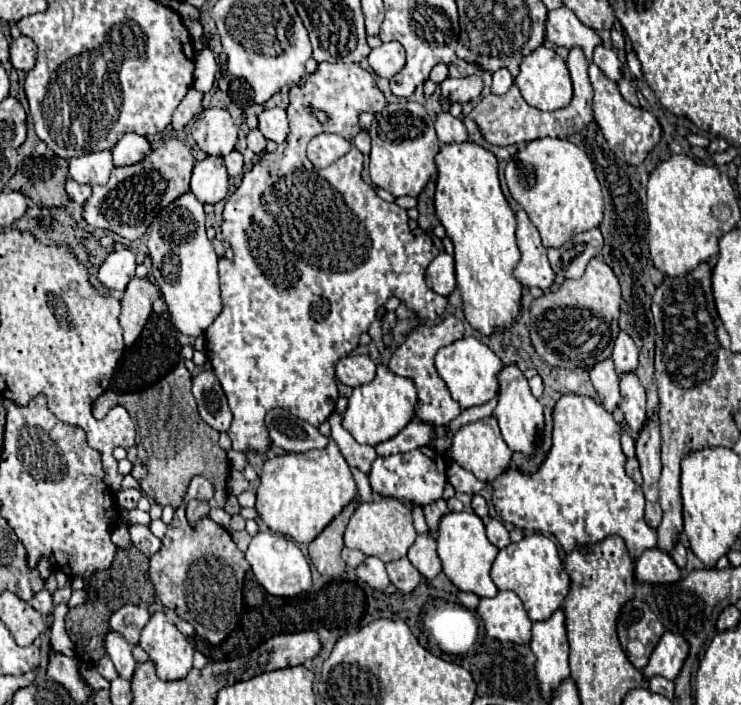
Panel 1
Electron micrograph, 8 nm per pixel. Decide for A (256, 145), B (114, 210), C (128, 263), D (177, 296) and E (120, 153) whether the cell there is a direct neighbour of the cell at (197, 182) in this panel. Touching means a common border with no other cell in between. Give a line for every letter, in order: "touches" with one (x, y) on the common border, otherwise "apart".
A: apart
B: touches (190, 176)
C: apart
D: touches (196, 197)
E: apart

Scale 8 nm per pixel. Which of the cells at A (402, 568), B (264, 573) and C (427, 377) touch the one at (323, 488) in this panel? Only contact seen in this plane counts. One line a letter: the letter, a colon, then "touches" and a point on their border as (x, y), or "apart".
A: apart
B: touches (284, 535)
C: apart

